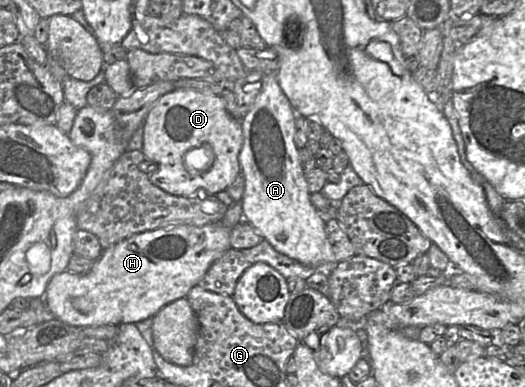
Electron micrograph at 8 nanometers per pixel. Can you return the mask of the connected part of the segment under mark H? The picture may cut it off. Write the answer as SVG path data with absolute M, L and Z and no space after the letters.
M222 222L203 226L177 225L135 234L105 249L86 274L69 270L54 275L49 281L44 303L56 319L75 327L121 325L153 318L167 304L185 298L196 286L209 267L231 247L231 229Z

